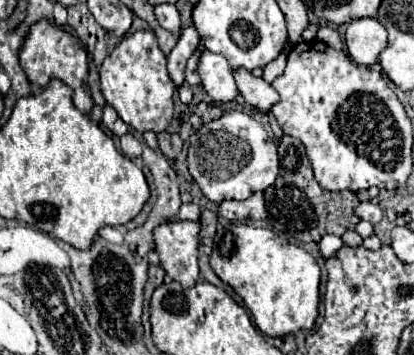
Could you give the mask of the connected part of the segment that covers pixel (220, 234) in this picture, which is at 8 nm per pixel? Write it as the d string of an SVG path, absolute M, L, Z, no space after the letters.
M247 223L219 227L209 257L217 277L231 285L253 313L261 333L283 337L301 329L313 329L319 315L319 277L321 269L311 253L289 243L277 233Z

